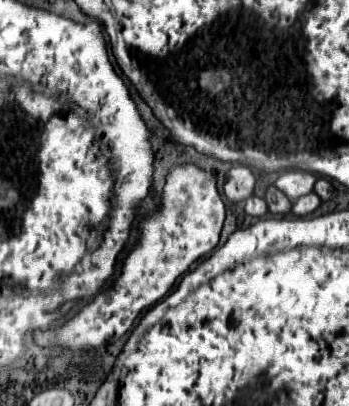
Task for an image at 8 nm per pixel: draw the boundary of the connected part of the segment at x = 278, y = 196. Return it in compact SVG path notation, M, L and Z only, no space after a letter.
M275 186L267 188L265 202L269 206L269 212L273 212L273 214L287 214L289 206L291 206L291 200L281 190L277 190Z

